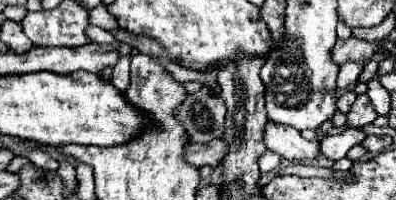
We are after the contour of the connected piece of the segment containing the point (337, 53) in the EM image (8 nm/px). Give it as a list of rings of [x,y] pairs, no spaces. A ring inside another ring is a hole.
[[[352,36],[348,40],[336,42],[336,46],[332,48],[332,58],[336,64],[342,64],[346,60],[358,60],[358,62],[366,64],[374,52],[376,52],[376,44],[366,42],[366,40],[356,40]]]

